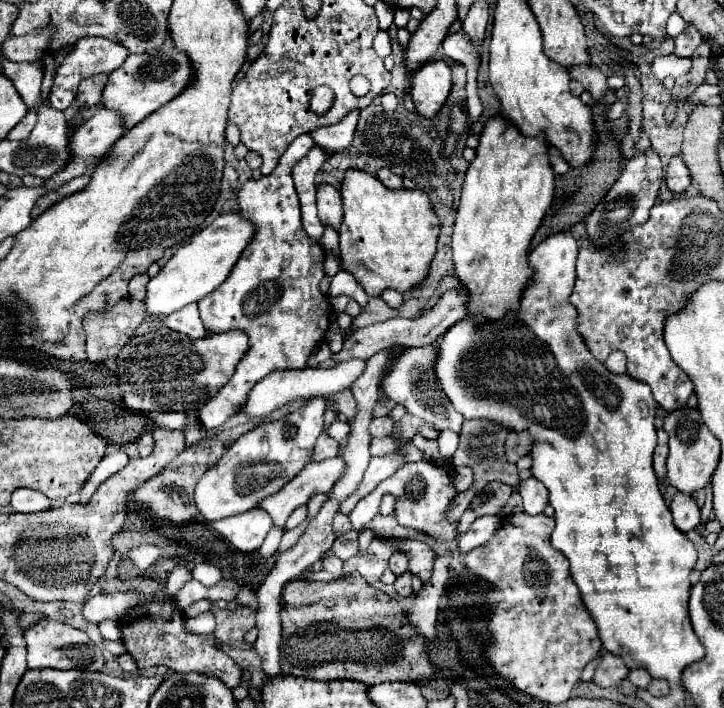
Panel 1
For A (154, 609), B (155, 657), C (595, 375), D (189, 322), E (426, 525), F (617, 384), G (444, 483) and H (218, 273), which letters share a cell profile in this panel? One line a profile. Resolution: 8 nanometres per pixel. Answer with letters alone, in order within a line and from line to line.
A B
C F
D
E G
H

